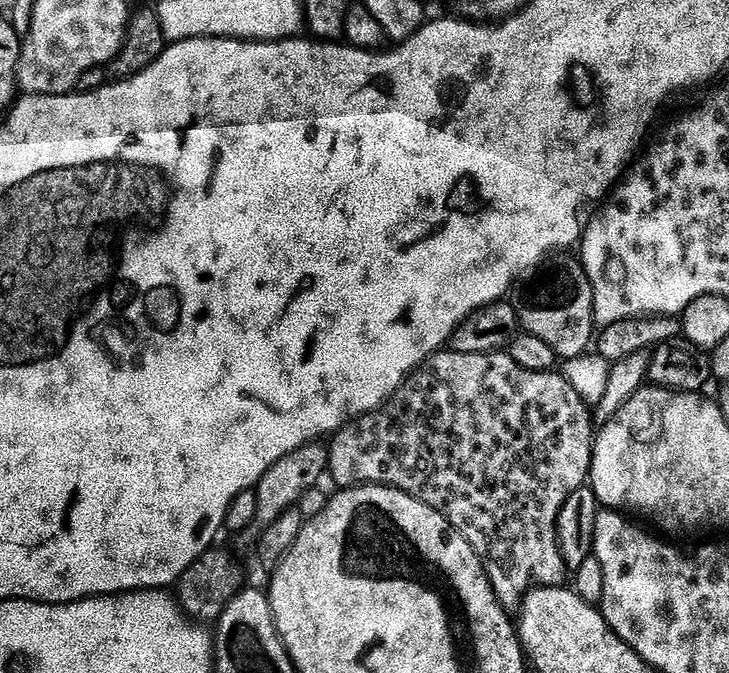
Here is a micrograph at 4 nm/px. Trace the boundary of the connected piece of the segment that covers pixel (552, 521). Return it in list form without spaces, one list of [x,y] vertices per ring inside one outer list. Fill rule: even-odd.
[[[440,350],[435,355],[440,364],[444,364],[444,372],[448,372],[448,376],[444,376],[448,384],[452,384],[452,380],[460,380],[460,372],[468,372],[468,380],[476,376],[476,388],[468,384],[468,404],[472,404],[472,396],[476,396],[476,404],[480,404],[480,420],[456,420],[456,440],[452,440],[452,444],[444,444],[444,440],[440,440],[440,448],[436,448],[436,444],[428,448],[428,432],[436,436],[436,428],[440,428],[440,436],[444,436],[444,428],[448,428],[452,420],[420,420],[420,388],[416,388],[416,408],[412,408],[412,392],[408,392],[408,387],[402,384],[390,399],[392,412],[388,412],[388,428],[380,428],[380,420],[384,420],[384,411],[380,408],[364,414],[368,419],[368,424],[364,424],[364,428],[368,428],[368,452],[376,446],[380,450],[384,446],[386,452],[386,442],[390,442],[388,446],[390,456],[394,454],[394,470],[424,470],[426,476],[436,476],[436,472],[444,476],[444,472],[452,472],[452,468],[456,468],[456,496],[428,496],[428,505],[443,512],[453,527],[462,533],[486,565],[488,581],[496,599],[506,610],[512,610],[533,589],[555,588],[565,583],[566,565],[560,553],[556,528],[568,496],[589,483],[594,420],[589,405],[559,371],[526,369],[504,350],[484,353]],[[392,416],[400,416],[400,428],[396,428],[396,420],[392,420]],[[420,428],[428,428],[423,437],[420,437]],[[422,438],[424,456],[420,456]]]

